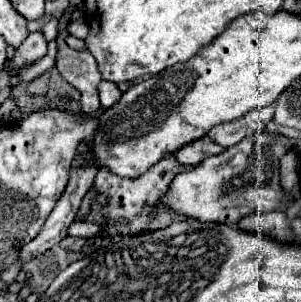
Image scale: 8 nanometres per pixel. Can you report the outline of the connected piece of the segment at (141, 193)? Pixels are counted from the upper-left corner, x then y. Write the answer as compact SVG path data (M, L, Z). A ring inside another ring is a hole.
M167 156L167 160L161 160L159 164L155 164L153 168L149 168L141 178L129 180L129 178L119 178L113 176L111 172L107 172L105 168L99 168L97 178L95 178L95 190L99 190L101 194L109 196L109 206L103 208L103 214L107 216L107 222L111 226L111 234L113 236L127 236L131 232L137 232L141 228L145 228L149 224L149 212L157 208L159 198L163 196L163 192L169 188L171 180L175 178L175 174L187 170L191 166L181 166L175 156Z

